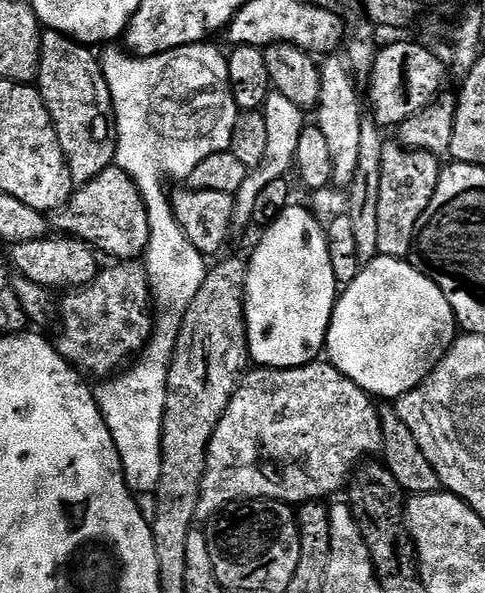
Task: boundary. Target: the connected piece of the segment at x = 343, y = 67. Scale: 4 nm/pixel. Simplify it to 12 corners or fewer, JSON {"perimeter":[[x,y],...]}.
{"perimeter":[[349,64],[320,67],[318,126],[330,144],[332,182],[348,189],[366,138]]}

